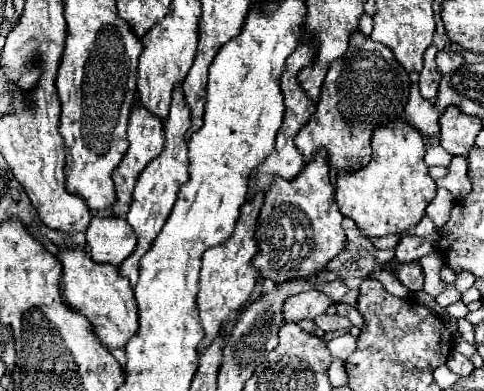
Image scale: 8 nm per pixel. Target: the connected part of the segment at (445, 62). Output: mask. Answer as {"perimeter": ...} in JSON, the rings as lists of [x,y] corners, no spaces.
{"perimeter":[[[446,47],[446,49],[438,51],[436,63],[438,63],[438,67],[440,67],[442,73],[450,73],[450,71],[458,69],[458,67],[464,63],[464,59],[462,59],[462,55],[460,55],[458,51],[456,51],[456,53],[450,53],[448,47]]]}

